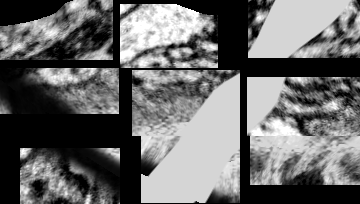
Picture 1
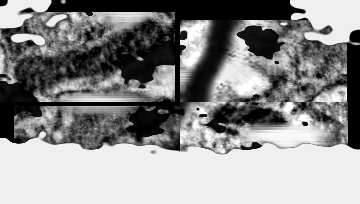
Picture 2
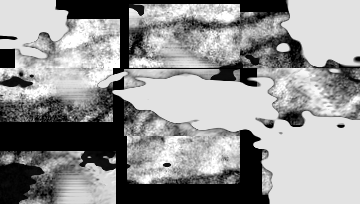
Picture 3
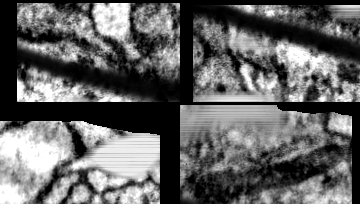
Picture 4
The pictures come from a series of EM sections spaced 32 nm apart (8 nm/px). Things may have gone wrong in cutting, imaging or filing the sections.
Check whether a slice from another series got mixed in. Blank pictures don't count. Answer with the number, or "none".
3

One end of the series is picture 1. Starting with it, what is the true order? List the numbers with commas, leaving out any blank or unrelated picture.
1, 2, 4

